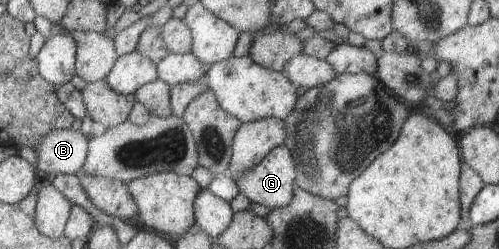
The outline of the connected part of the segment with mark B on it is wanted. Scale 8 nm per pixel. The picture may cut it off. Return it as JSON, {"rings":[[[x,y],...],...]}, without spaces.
{"rings":[[[54,129],[41,136],[32,149],[41,173],[75,174],[84,165],[88,140],[79,130]]]}

